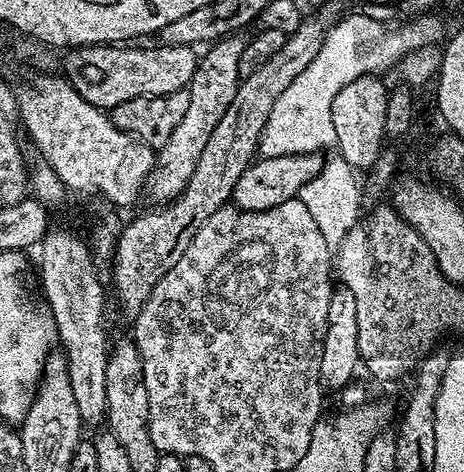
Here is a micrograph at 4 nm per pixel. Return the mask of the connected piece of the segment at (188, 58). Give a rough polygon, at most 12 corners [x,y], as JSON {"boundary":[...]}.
{"boundary":[[81,46],[61,70],[106,112],[187,89],[189,46]]}

